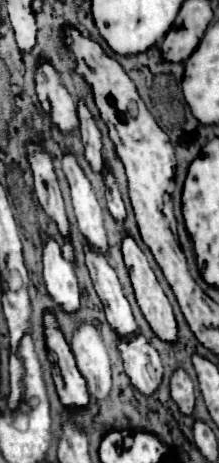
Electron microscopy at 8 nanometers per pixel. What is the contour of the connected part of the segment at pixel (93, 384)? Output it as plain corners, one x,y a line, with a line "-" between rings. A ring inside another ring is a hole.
81,325
71,341
77,367
87,381
87,389
95,399
105,399
111,391
111,367
107,349
93,325

